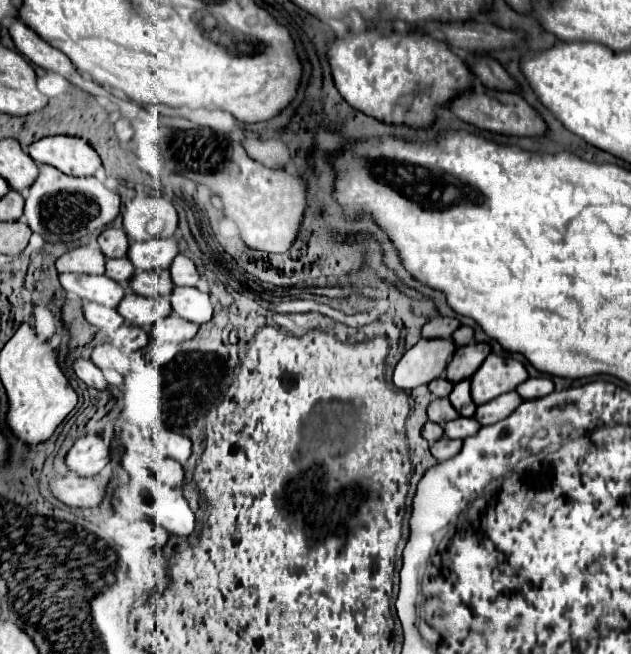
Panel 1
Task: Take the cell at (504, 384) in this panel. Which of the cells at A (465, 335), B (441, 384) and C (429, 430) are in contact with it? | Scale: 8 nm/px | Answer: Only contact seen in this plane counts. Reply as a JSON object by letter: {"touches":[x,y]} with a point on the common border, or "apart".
{"A":"apart","B":"apart","C":"apart"}

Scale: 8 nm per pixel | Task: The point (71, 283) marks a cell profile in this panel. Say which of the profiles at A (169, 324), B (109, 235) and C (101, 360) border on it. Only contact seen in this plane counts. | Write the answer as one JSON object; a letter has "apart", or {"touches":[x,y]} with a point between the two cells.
{"A":"apart","B":"apart","C":"apart"}

